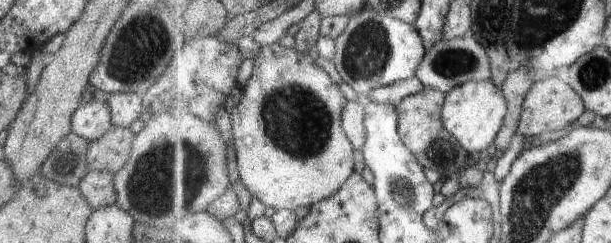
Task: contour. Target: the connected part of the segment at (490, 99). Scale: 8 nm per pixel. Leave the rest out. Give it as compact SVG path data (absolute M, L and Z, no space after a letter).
M493 78L485 81L471 81L448 93L446 105L443 108L443 121L445 121L445 127L451 131L451 135L469 151L470 155L481 154L481 151L496 143L509 110L507 95L503 87L499 87Z

